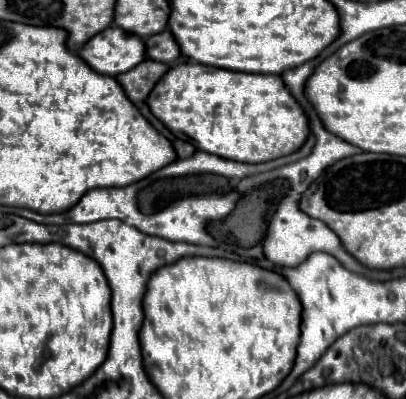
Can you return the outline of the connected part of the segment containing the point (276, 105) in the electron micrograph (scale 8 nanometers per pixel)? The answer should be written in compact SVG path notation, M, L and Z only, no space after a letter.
M178 62L156 84L148 104L176 138L190 140L198 150L246 164L288 156L310 136L302 106L282 78L274 74L246 74L196 62Z

